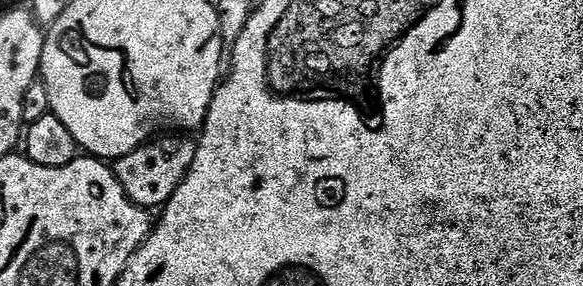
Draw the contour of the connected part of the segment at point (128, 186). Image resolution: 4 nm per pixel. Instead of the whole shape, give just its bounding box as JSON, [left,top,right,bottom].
[112,135,197,211]

